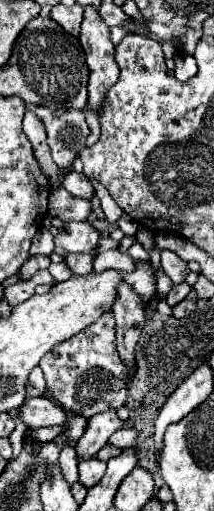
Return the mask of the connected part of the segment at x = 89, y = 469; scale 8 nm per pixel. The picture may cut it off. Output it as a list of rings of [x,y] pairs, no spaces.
[[[90,458],[90,460],[80,462],[78,468],[80,468],[80,484],[96,486],[106,472],[106,462],[102,462],[98,458]]]

